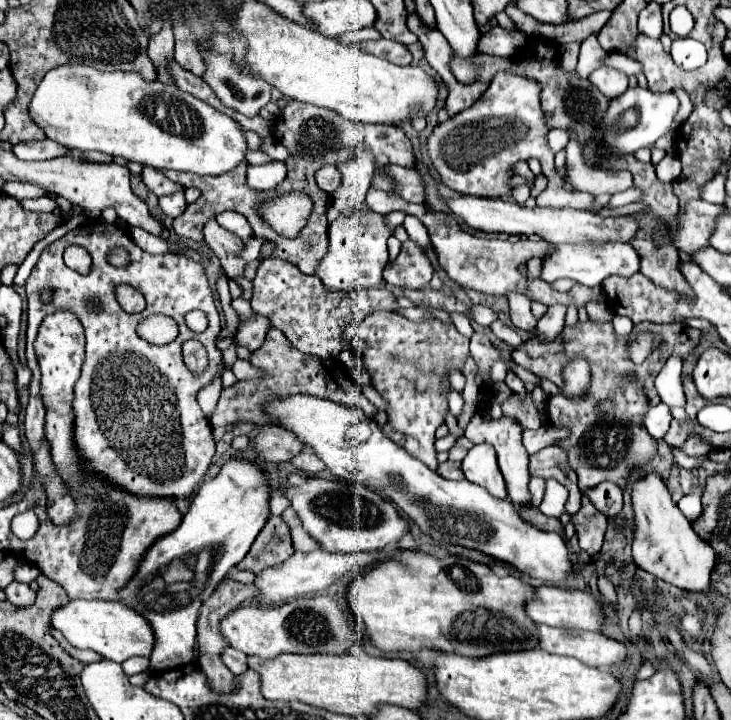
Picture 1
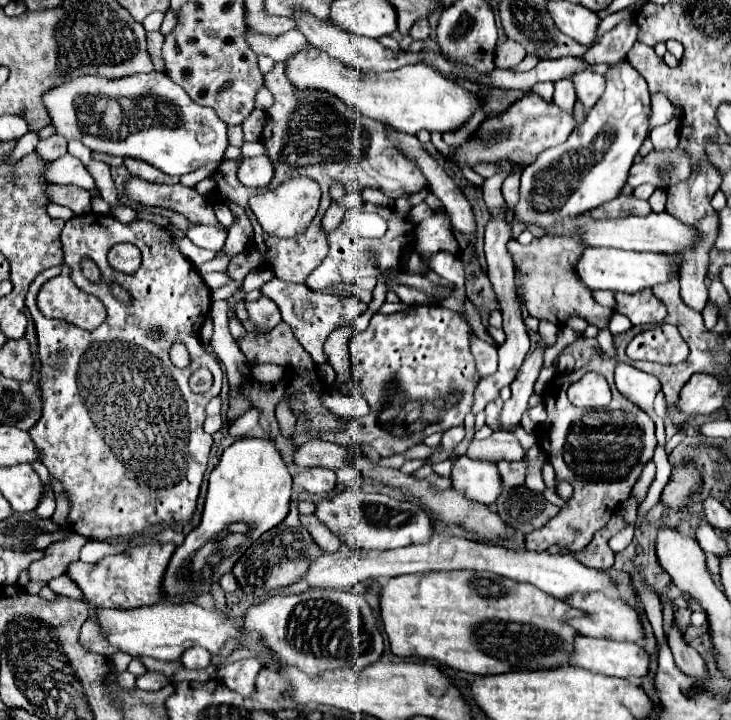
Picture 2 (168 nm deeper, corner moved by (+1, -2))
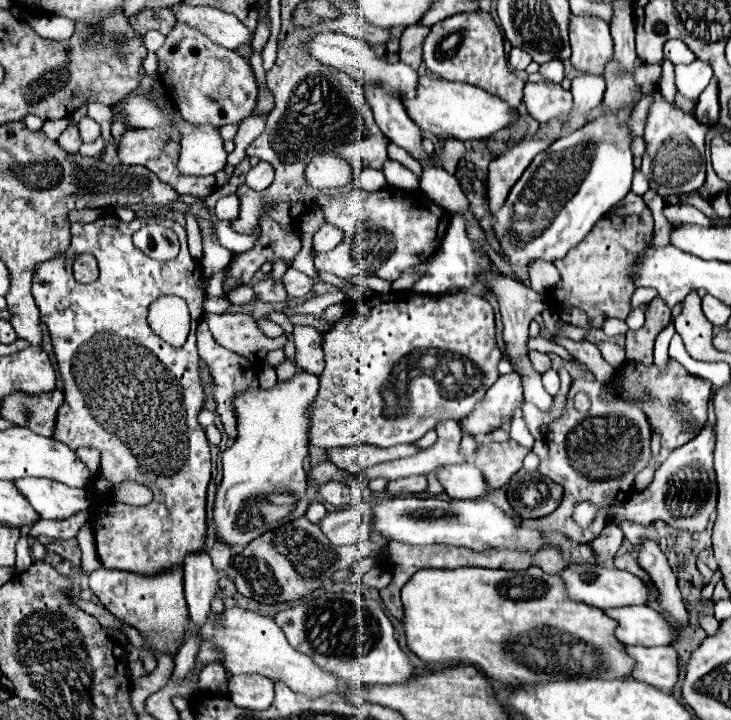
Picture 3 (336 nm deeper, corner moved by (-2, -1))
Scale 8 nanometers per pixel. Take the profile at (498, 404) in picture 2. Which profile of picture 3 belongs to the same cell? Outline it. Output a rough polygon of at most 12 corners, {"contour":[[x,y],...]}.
{"contour":[[514,441],[478,443],[474,465],[490,489],[504,487],[523,465]]}

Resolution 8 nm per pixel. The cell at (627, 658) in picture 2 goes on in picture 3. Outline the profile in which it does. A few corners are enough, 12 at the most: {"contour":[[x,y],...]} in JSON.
{"contour":[[626,647],[632,677],[662,691],[678,683],[670,647]]}

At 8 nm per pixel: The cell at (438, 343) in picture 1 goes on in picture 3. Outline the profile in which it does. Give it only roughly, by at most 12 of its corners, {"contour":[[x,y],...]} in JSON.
{"contour":[[374,293],[322,335],[322,449],[416,443],[498,381],[492,305]]}

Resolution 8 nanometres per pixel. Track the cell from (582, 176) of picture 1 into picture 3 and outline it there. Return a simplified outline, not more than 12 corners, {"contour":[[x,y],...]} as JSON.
{"contour":[[660,89],[644,129],[642,173],[660,195],[704,185],[708,127]]}

